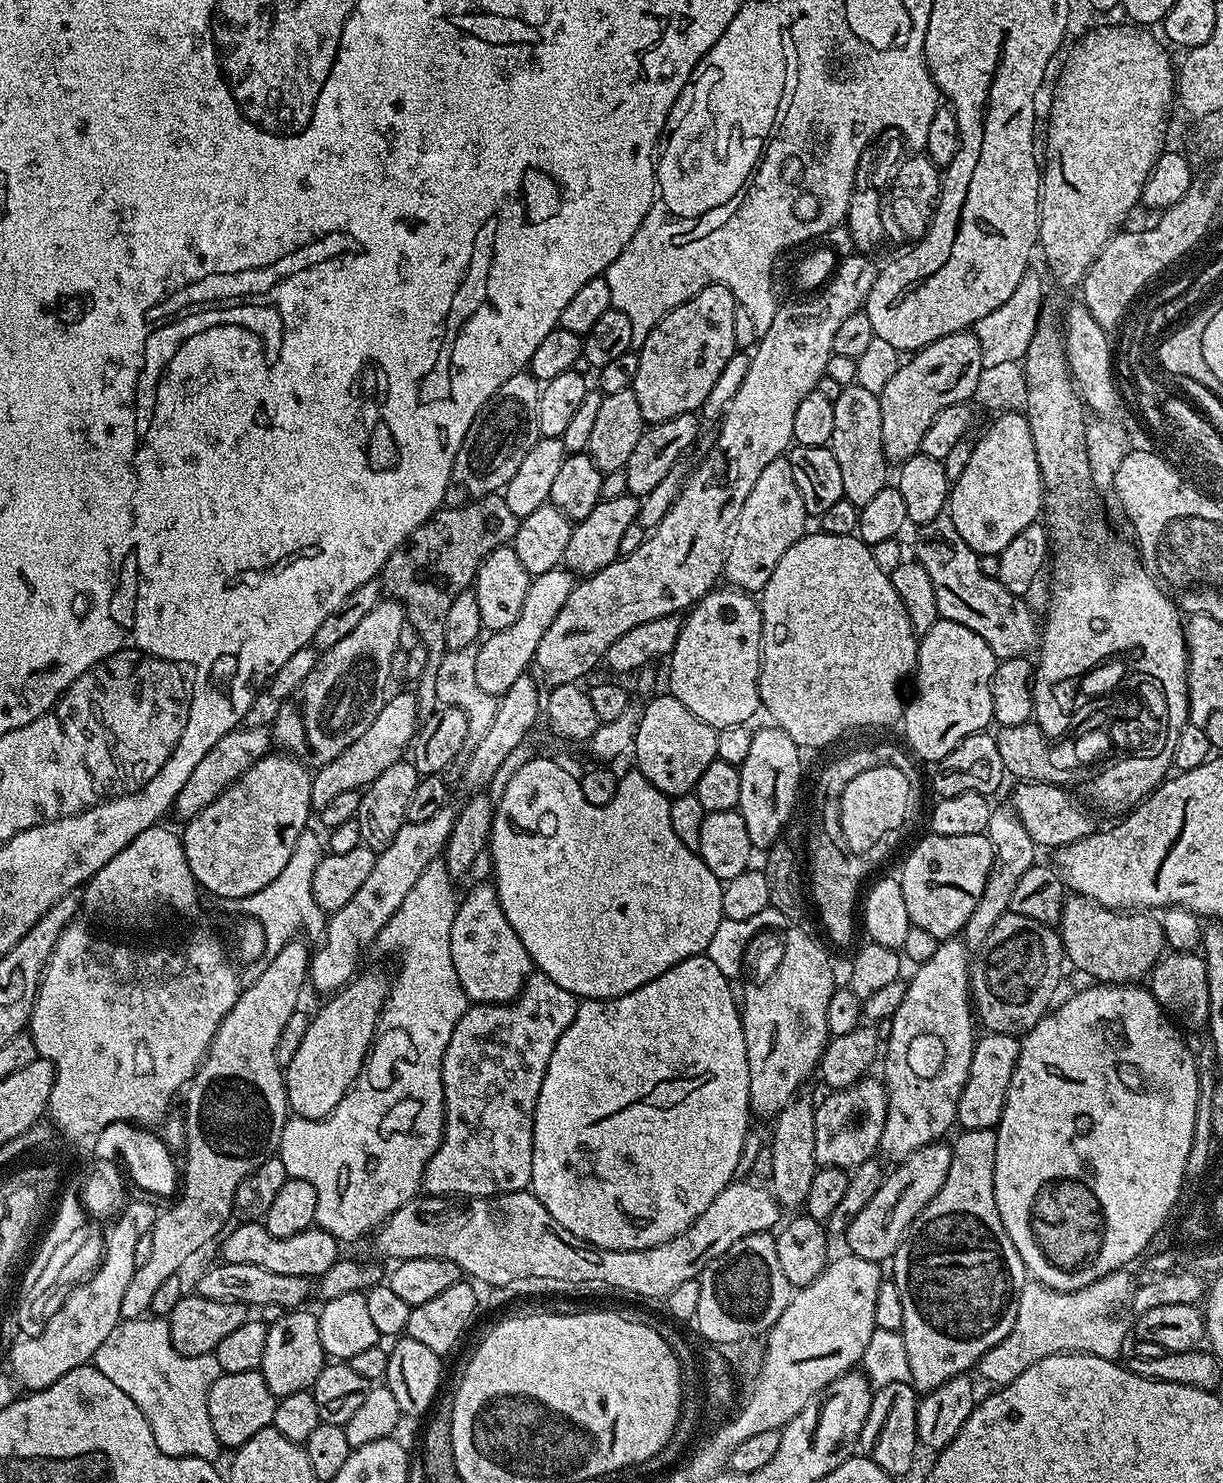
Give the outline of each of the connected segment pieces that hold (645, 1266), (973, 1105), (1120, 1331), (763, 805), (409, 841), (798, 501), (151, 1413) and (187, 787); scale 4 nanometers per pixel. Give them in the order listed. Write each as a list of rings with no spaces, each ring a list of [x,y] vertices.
[[[737,1179],[728,1184],[678,1238],[670,1238],[670,1242],[646,1250],[619,1252],[593,1248],[570,1234],[570,1230],[558,1226],[558,1222],[550,1218],[550,1210],[546,1210],[531,1191],[525,1190],[501,1196],[477,1196],[463,1202],[444,1202],[440,1212],[432,1208],[433,1201],[428,1198],[406,1202],[376,1229],[376,1252],[389,1256],[392,1262],[442,1258],[454,1262],[465,1277],[494,1287],[516,1278],[549,1277],[560,1278],[573,1286],[605,1284],[632,1296],[666,1298],[674,1286],[697,1279],[702,1269],[718,1258],[718,1254],[726,1254],[738,1238],[772,1232],[781,1223],[782,1209],[776,1197],[763,1183],[750,1183],[747,1179]]]
[[[988,1032],[977,1039],[972,1046],[970,1058],[970,1074],[966,1078],[966,1086],[958,1098],[956,1124],[964,1130],[995,1129],[1002,1118],[1002,1110],[1006,1102],[1006,1094],[1010,1086],[1010,1078],[1014,1074],[1014,1066],[1018,1062],[1020,1040],[1014,1036]]]
[[[1127,1267],[1119,1268],[1098,1278],[1098,1282],[1073,1292],[1059,1292],[1045,1284],[1025,1282],[1010,1334],[1006,1334],[998,1346],[986,1350],[980,1359],[978,1373],[981,1378],[989,1380],[992,1386],[1003,1386],[1014,1382],[1022,1370],[1030,1370],[1034,1362],[1065,1354],[1087,1354],[1116,1360],[1124,1348],[1124,1324],[1119,1312],[1126,1308],[1134,1291],[1134,1279],[1128,1271]]]
[[[767,726],[752,733],[750,750],[740,765],[742,794],[739,811],[746,822],[753,849],[767,850],[781,839],[780,831],[792,816],[796,791],[800,788],[800,756],[802,749],[781,728]]]
[[[444,807],[434,814],[434,818],[426,818],[426,822],[405,822],[394,834],[394,842],[383,848],[376,857],[374,870],[370,870],[366,882],[342,906],[342,910],[331,913],[327,917],[328,925],[324,928],[324,941],[315,945],[308,962],[308,980],[320,992],[335,994],[357,975],[361,967],[360,959],[367,948],[371,949],[376,942],[376,935],[394,918],[398,906],[402,906],[406,894],[414,890],[414,882],[422,878],[422,874],[432,865],[433,860],[443,853],[446,842],[450,838],[450,830],[456,821],[456,812],[451,807]]]
[[[787,455],[774,458],[774,462],[758,474],[758,482],[754,482],[754,490],[750,490],[736,520],[728,551],[724,554],[723,579],[731,587],[741,588],[749,594],[763,592],[766,582],[770,582],[770,574],[774,574],[774,566],[778,566],[782,554],[786,554],[794,542],[806,535],[808,523],[810,517],[806,506],[802,506],[802,494],[798,494]]]
[[[141,1318],[121,1320],[110,1330],[102,1346],[98,1346],[94,1367],[142,1410],[162,1454],[219,1461],[222,1445],[214,1434],[214,1426],[210,1426],[208,1409],[210,1386],[222,1374],[216,1355],[211,1352],[201,1356],[178,1354],[170,1342],[167,1319]]]
[[[241,726],[224,735],[202,758],[201,762],[195,766],[182,789],[178,792],[172,810],[177,813],[182,820],[189,820],[197,816],[215,798],[218,798],[234,781],[246,772],[250,766],[254,765],[262,757],[266,756],[273,745],[272,731],[270,726],[250,727]]]

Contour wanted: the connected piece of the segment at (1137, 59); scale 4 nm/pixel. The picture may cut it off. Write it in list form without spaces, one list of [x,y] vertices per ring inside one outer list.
[[[1125,22],[1119,24],[1118,26],[1110,26],[1108,24],[1104,28],[1096,28],[1092,32],[1087,32],[1085,36],[1079,37],[1079,39],[1075,41],[1076,49],[1074,49],[1073,52],[1069,54],[1068,61],[1065,62],[1064,69],[1061,70],[1060,77],[1058,77],[1056,80],[1056,89],[1054,89],[1052,92],[1052,109],[1050,109],[1048,112],[1048,157],[1046,157],[1045,160],[1043,157],[1042,179],[1040,181],[1040,239],[1038,241],[1038,248],[1041,253],[1044,251],[1044,260],[1046,263],[1048,263],[1048,268],[1050,271],[1052,271],[1053,278],[1056,279],[1057,282],[1060,283],[1064,288],[1072,288],[1075,286],[1075,284],[1077,287],[1077,285],[1083,281],[1084,276],[1088,272],[1088,268],[1091,266],[1094,260],[1098,258],[1098,254],[1101,252],[1101,250],[1104,249],[1106,244],[1110,242],[1112,236],[1121,231],[1121,229],[1123,229],[1125,225],[1129,223],[1127,222],[1128,215],[1130,215],[1131,212],[1135,210],[1135,208],[1138,208],[1138,205],[1140,204],[1140,196],[1144,193],[1144,187],[1146,186],[1146,182],[1148,181],[1149,176],[1152,175],[1152,168],[1158,162],[1160,153],[1165,151],[1166,148],[1168,120],[1169,115],[1173,109],[1174,97],[1177,93],[1178,76],[1174,71],[1174,64],[1172,68],[1171,58],[1168,57],[1167,50],[1169,51],[1169,49],[1165,47],[1165,45],[1161,43],[1159,39],[1156,41],[1155,38],[1152,37],[1148,32],[1151,31],[1149,31],[1147,27],[1141,26],[1139,24],[1133,24],[1131,22]]]

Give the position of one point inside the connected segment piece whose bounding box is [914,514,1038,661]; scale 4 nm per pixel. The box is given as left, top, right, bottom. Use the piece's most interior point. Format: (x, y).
(965, 595)

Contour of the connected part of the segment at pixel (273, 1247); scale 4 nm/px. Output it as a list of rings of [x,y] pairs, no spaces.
[[[240,1223],[244,1224],[238,1225],[228,1237],[225,1235],[219,1241],[219,1244],[221,1243],[219,1259],[225,1264],[243,1262],[262,1266],[262,1270],[270,1270],[274,1274],[319,1278],[322,1274],[326,1274],[326,1270],[330,1270],[330,1266],[334,1266],[334,1262],[338,1259],[338,1252],[336,1252],[338,1242],[325,1228],[313,1226],[290,1238],[274,1238],[274,1234],[270,1234],[270,1230],[266,1230],[263,1223]]]

